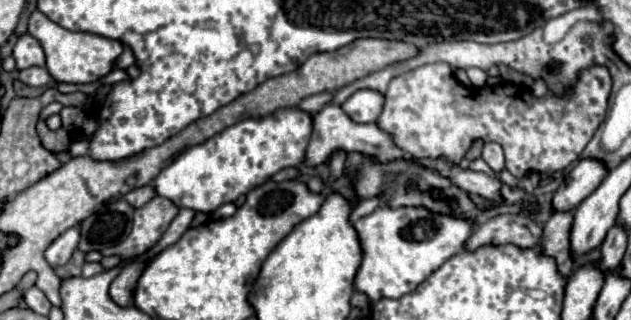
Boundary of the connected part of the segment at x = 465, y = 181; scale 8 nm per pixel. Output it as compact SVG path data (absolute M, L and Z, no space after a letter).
M418 159L418 163L424 163L426 167L438 171L444 177L450 177L458 187L480 195L484 199L490 201L498 201L498 191L500 191L500 181L496 177L488 177L484 173L474 173L474 171L464 171L460 167L448 167L448 163L444 159L440 161L430 161L430 159Z

